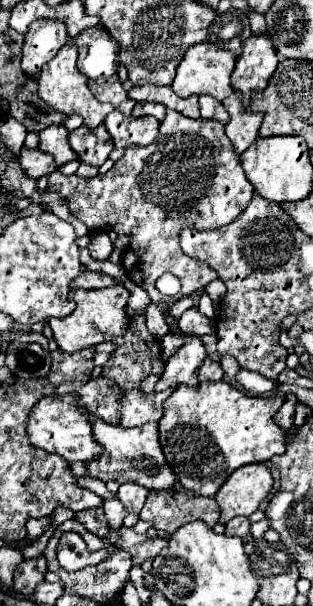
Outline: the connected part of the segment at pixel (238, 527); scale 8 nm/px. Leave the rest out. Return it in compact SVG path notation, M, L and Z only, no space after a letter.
M235 517L235 519L231 519L227 523L227 531L225 533L243 539L247 555L253 551L253 535L251 535L251 521L249 521L249 517Z

